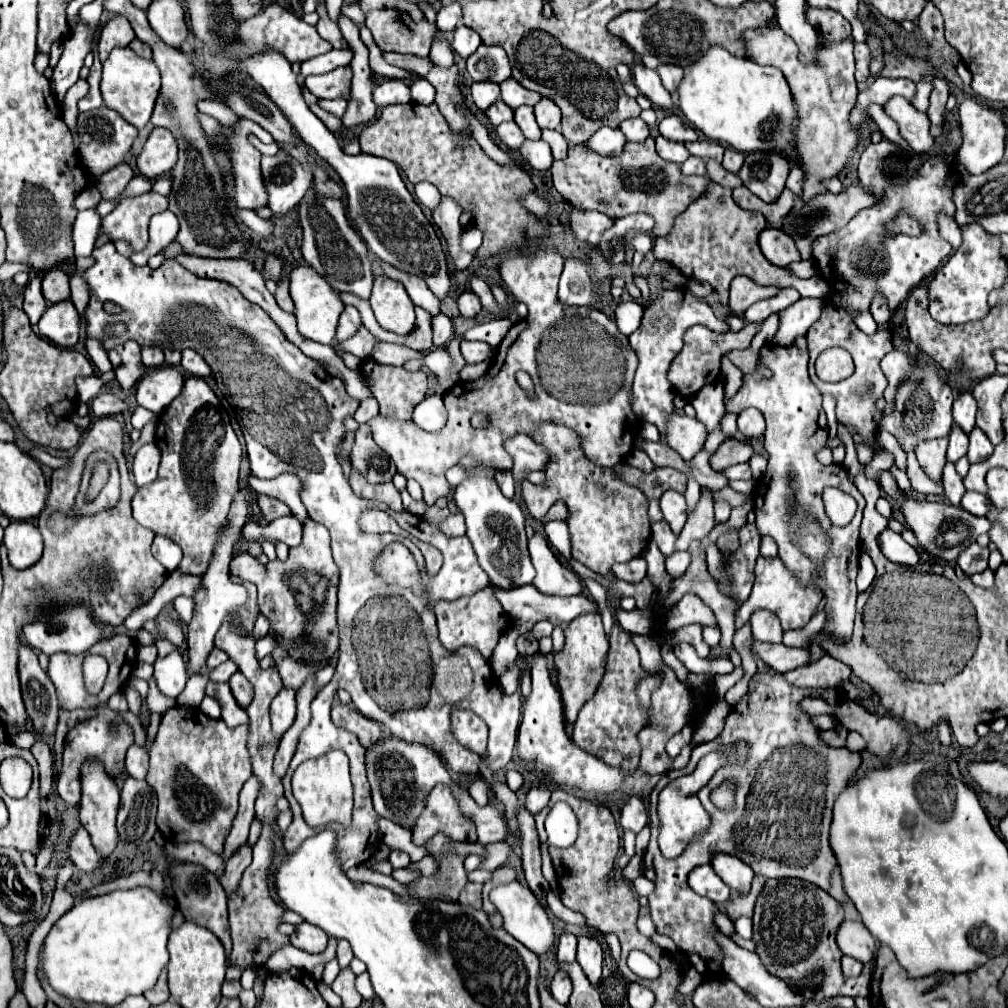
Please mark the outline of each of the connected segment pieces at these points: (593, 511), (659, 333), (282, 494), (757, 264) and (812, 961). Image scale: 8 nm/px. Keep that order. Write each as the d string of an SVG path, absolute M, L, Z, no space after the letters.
M544 424L532 434L532 438L552 452L552 462L546 468L548 488L521 482L522 500L532 518L542 524L554 500L564 500L568 506L566 524L570 532L572 558L602 576L608 576L612 564L640 556L650 540L646 496L638 488L614 478L612 468L602 468L586 460L580 450L580 440L570 428Z
M674 288L664 290L656 298L652 296L648 304L644 304L644 318L640 328L630 336L630 348L638 356L638 368L630 390L630 404L634 408L634 414L644 420L658 426L660 434L664 434L666 418L674 412L674 388L666 380L666 372L674 356L680 352L684 344L684 332L696 324L702 324L708 329L726 333L730 330L725 321L721 321L714 315L712 308L704 298L694 296L688 288Z
M252 472L248 474L248 486L254 490L254 492L262 492L262 494L272 494L276 496L278 500L286 502L292 510L292 514L304 522L308 518L308 512L300 500L300 492L302 492L302 482L298 480L298 476L290 474L290 472L284 472L282 476L274 478L274 480L260 480L256 478Z
M710 184L706 194L690 204L678 218L672 232L664 238L656 238L652 252L657 260L670 263L678 268L686 278L696 278L708 282L720 296L722 306L729 302L730 282L736 276L750 276L762 286L792 286L804 298L824 298L828 294L828 284L816 274L808 280L788 274L784 268L770 264L760 248L758 234L766 228L766 218L760 212L746 212L732 200L732 190L720 184Z
M784 878L784 880L766 880L758 902L754 910L754 942L756 942L756 954L760 956L762 964L766 970L782 980L786 980L796 992L804 994L806 998L822 1000L828 996L844 996L846 988L852 988L852 998L862 996L868 998L870 994L870 978L860 976L860 978L844 978L840 970L840 958L842 952L836 944L836 932L844 920L844 908L842 904L826 894L824 890L808 890L806 894L802 892L802 882L796 878Z

